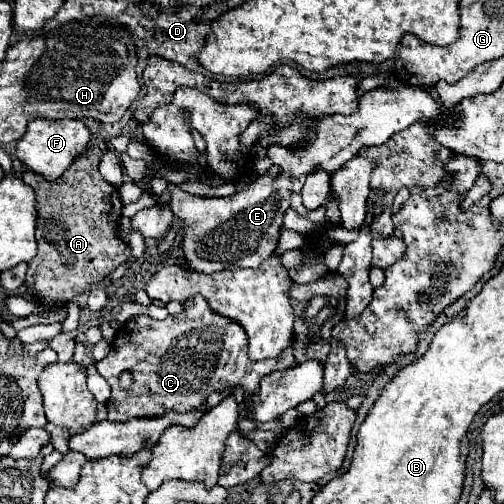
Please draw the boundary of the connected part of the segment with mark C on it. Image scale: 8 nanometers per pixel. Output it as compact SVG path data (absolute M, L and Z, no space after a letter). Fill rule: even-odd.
M202 296L184 302L184 310L164 320L150 316L136 316L124 322L112 344L110 354L96 362L98 372L108 380L112 394L108 398L108 420L126 422L132 418L160 416L168 410L192 412L206 402L212 392L224 388L244 388L248 394L256 394L260 380L274 372L296 366L292 346L278 360L252 362L246 356L248 338L238 322L214 314ZM128 370L132 374L132 386L122 388L120 376Z

